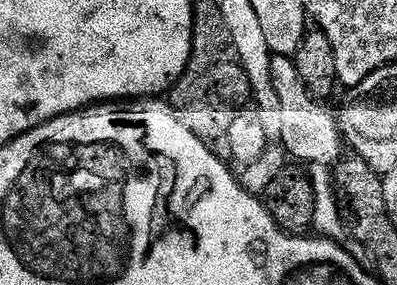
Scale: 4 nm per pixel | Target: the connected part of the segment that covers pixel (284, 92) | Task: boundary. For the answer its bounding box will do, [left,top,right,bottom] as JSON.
[272,56,342,166]

